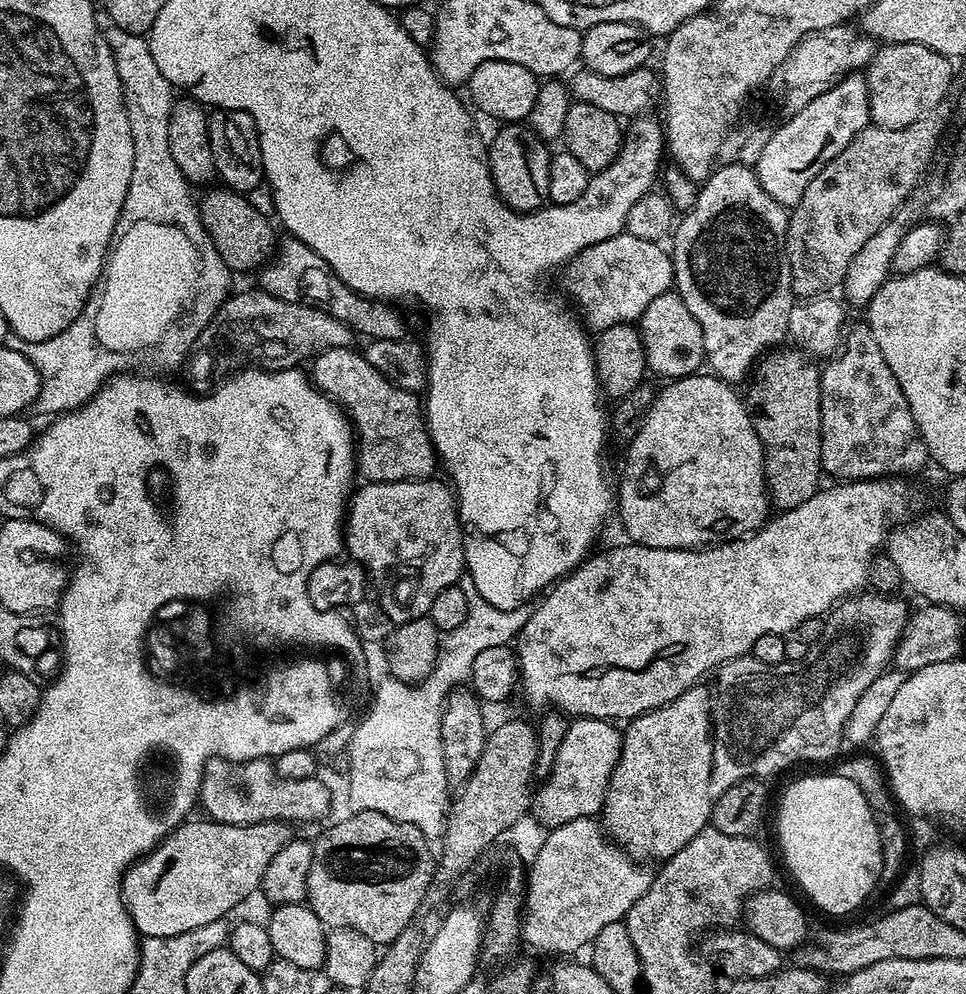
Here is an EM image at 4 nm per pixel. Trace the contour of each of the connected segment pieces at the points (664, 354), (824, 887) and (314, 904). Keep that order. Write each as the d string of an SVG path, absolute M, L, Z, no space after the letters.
M675 290L666 294L658 294L650 306L646 306L638 321L640 337L646 350L649 369L664 378L691 376L697 371L699 364L705 363L704 343L702 342L702 326L690 310L686 310L686 302Z
M835 774L829 776L804 776L801 780L796 780L784 792L784 797L780 800L780 813L776 816L776 836L780 839L780 852L784 855L784 864L792 871L792 876L796 879L796 884L821 908L824 912L829 912L832 916L844 916L847 912L852 912L871 892L877 891L877 884L880 880L882 870L883 854L880 845L879 826L877 824L877 813L873 812L872 807L862 798L862 790L854 786L854 782L846 782L846 778Z
M352 812L348 814L345 820L330 825L320 837L315 837L312 845L312 857L310 858L310 874L306 878L306 886L308 887L306 903L309 908L314 910L314 914L318 914L318 918L324 923L325 929L349 928L350 930L358 930L362 934L366 934L366 938L370 938L377 946L387 946L391 944L394 938L398 938L398 934L402 934L402 930L406 930L408 924L417 919L416 911L421 911L424 895L432 881L433 871L434 848L422 834L422 830L418 830L418 826L414 826L410 822L398 822L381 812Z

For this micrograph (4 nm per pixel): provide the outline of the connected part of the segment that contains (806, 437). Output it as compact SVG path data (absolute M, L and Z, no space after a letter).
M784 346L779 350L772 350L767 353L755 365L748 384L748 396L746 392L746 403L748 413L752 419L754 430L762 442L764 451L764 480L768 484L768 494L773 505L777 509L787 510L802 506L806 498L814 498L814 494L822 487L822 469L820 466L820 373L821 369L816 368L817 361L809 356L807 352L797 350L792 346Z

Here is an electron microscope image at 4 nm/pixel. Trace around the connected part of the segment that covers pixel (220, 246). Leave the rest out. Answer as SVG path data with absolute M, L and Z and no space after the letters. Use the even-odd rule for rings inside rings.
M212 186L207 189L208 192L199 201L200 221L206 230L206 234L210 234L210 238L214 242L214 246L218 250L218 254L222 258L222 262L227 266L229 273L236 272L252 272L255 273L262 265L266 264L270 255L274 250L274 240L272 244L272 228L268 225L268 220L248 201L247 195L241 194L227 186Z

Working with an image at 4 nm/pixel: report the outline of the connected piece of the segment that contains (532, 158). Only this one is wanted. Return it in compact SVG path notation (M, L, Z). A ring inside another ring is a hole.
M508 122L504 128L488 144L488 164L492 168L492 177L496 193L504 199L515 212L537 212L549 203L548 191L550 190L550 162L553 153L548 152L549 145L537 136L536 132L524 122Z

